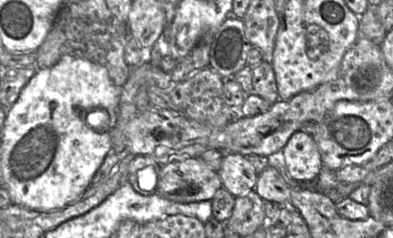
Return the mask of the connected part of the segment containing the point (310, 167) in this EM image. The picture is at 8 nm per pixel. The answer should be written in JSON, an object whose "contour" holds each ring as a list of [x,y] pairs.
{"contour":[[[296,131],[282,149],[288,175],[298,182],[314,182],[321,169],[322,159],[312,136]]]}

